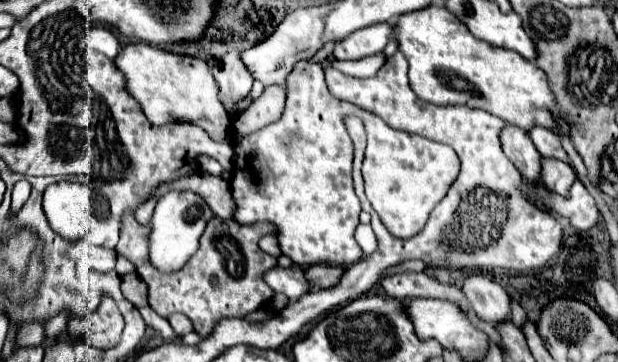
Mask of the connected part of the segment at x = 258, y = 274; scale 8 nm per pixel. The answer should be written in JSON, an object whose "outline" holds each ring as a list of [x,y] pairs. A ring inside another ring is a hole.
{"outline":[[[133,211],[123,213],[123,229],[117,243],[117,253],[127,257],[135,265],[139,277],[149,285],[149,305],[161,317],[167,319],[173,313],[183,313],[193,321],[195,333],[207,337],[219,319],[243,319],[255,313],[273,297],[273,291],[267,289],[263,281],[263,271],[275,267],[277,261],[261,251],[257,243],[267,233],[277,235],[275,225],[267,221],[255,225],[239,225],[233,219],[213,217],[207,221],[199,251],[191,255],[191,261],[187,261],[187,265],[175,273],[159,273],[159,269],[147,261],[147,233],[151,233],[151,225],[137,223]],[[211,275],[217,277],[215,287],[211,283]]]}

